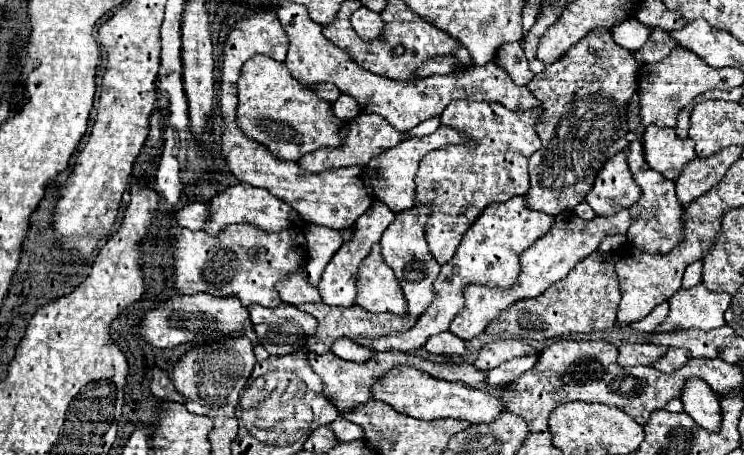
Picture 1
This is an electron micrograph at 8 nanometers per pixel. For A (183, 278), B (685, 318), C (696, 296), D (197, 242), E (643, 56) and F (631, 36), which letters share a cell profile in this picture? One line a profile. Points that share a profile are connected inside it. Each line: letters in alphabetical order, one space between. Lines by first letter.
A D
B C
E
F

